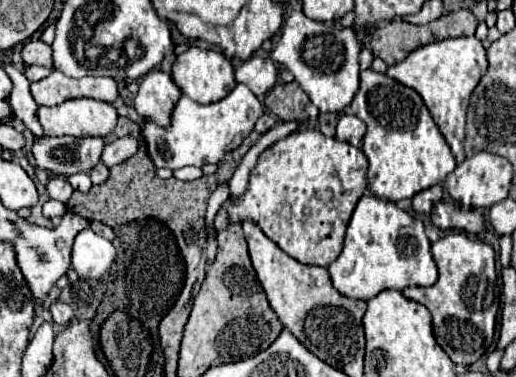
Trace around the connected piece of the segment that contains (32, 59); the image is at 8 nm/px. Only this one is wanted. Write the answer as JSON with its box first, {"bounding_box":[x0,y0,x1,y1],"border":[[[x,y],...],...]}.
{"bounding_box":[21,39,53,67],"border":[[[39,39],[39,41],[29,41],[29,43],[23,47],[21,57],[23,57],[25,65],[45,65],[45,67],[51,67],[51,65],[53,65],[51,47],[45,45],[41,39]]]}

